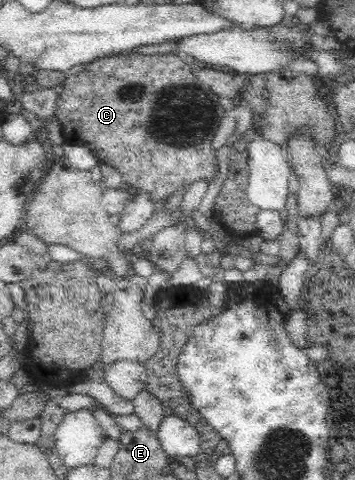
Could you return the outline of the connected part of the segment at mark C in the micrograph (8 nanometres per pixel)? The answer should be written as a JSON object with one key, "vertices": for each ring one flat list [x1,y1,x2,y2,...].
{"vertices":[[124,53,118,56,93,60,81,72,75,75,68,73,68,77,63,83,63,89,63,93,57,97,55,113,61,123,63,141,68,145,87,146,97,155,100,162,114,167,121,173,123,185,129,186,132,190,148,192,148,196,154,203,164,201,178,189,186,188,195,181,209,185,219,173,218,156,216,156,216,150,212,148,212,140,216,135,220,120,226,115,226,112,220,104,219,97,198,79,198,76,190,70,190,66,178,54,144,55,140,53]]}

